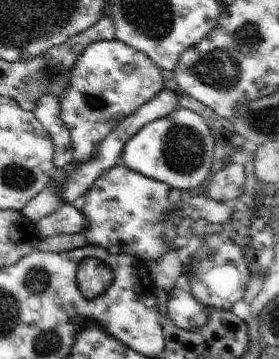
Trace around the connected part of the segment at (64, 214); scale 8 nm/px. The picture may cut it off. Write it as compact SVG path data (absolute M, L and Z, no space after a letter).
M65 202L55 213L36 223L35 227L40 236L46 238L59 234L80 234L90 227L90 223L81 210Z

